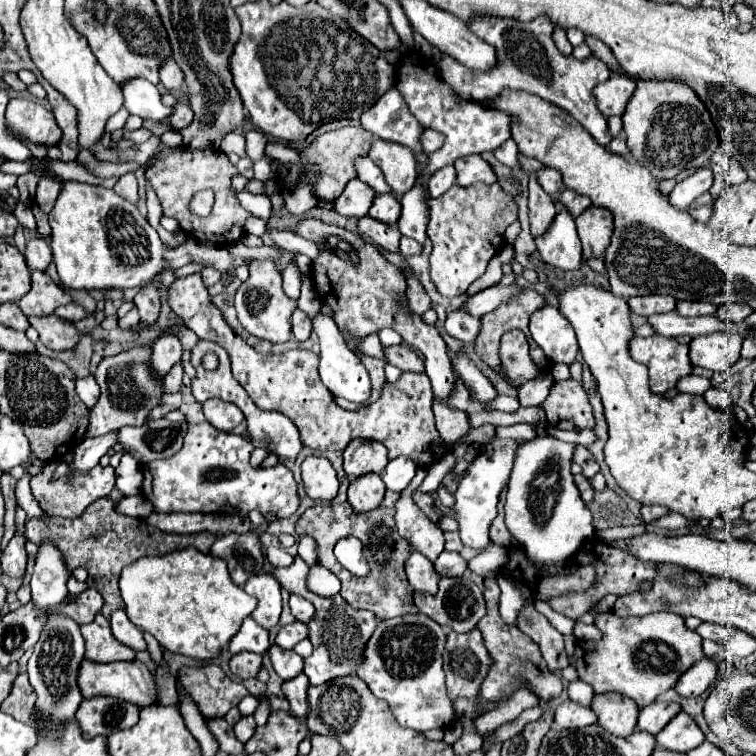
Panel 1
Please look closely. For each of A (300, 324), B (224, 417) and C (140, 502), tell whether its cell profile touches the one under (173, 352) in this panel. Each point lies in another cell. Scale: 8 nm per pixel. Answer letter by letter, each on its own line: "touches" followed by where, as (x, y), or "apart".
A: apart
B: apart
C: apart

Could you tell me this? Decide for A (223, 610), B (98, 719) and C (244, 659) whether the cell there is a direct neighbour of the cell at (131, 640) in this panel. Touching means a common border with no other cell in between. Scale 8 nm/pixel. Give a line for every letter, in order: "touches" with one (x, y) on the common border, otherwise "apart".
A: touches (132, 622)
B: apart
C: apart

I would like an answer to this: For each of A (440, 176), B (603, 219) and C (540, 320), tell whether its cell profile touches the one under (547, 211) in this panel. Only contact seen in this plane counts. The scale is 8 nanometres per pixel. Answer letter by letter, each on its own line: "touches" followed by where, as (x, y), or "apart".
A: apart
B: apart
C: apart

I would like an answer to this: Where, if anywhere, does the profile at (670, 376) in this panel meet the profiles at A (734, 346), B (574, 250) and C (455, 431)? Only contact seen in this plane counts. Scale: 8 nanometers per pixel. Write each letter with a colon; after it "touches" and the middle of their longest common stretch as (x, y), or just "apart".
A: touches (688, 356)
B: apart
C: apart

